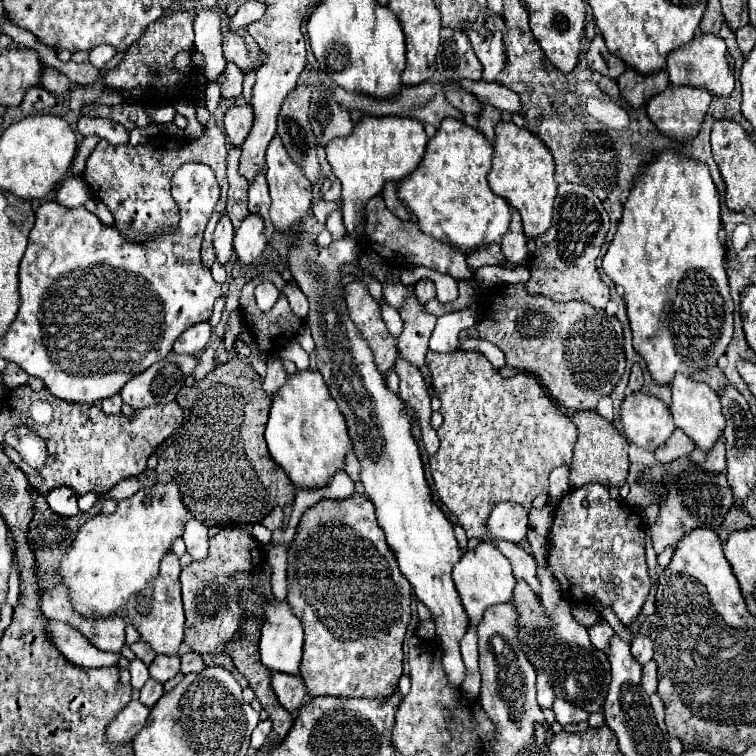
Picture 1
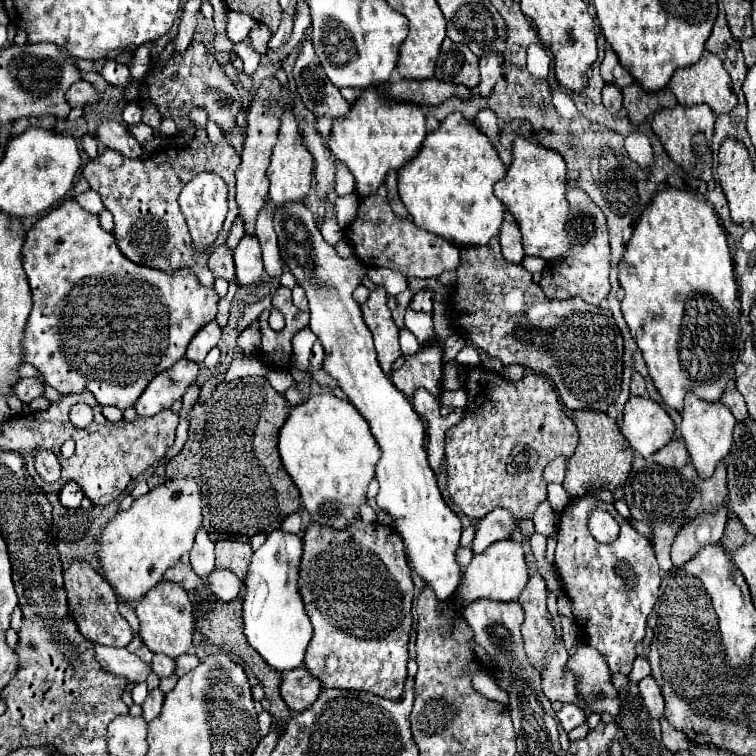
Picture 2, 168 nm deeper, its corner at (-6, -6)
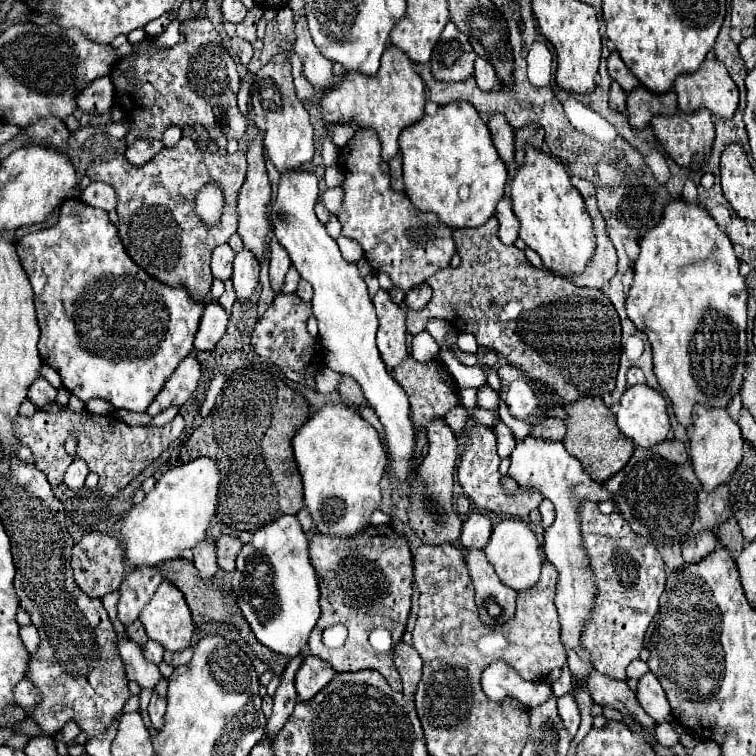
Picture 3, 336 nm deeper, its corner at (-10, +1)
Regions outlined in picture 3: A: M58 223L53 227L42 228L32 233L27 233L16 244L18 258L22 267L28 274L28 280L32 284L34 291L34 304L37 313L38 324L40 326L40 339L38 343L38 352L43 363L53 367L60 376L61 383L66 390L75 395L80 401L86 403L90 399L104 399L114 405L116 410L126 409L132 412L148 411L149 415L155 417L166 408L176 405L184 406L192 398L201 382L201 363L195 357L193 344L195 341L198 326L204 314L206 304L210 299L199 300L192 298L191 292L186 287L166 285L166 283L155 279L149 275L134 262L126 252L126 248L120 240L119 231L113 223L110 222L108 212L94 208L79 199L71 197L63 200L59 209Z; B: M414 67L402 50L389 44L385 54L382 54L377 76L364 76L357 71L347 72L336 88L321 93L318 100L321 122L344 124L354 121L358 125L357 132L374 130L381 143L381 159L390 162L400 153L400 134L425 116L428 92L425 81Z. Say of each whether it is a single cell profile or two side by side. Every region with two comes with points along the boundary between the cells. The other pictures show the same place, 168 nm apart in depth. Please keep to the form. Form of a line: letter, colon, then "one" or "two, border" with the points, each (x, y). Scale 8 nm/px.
A: two, border (193, 353), (189, 353), (171, 372), (161, 389), (147, 406), (147, 409)
B: one

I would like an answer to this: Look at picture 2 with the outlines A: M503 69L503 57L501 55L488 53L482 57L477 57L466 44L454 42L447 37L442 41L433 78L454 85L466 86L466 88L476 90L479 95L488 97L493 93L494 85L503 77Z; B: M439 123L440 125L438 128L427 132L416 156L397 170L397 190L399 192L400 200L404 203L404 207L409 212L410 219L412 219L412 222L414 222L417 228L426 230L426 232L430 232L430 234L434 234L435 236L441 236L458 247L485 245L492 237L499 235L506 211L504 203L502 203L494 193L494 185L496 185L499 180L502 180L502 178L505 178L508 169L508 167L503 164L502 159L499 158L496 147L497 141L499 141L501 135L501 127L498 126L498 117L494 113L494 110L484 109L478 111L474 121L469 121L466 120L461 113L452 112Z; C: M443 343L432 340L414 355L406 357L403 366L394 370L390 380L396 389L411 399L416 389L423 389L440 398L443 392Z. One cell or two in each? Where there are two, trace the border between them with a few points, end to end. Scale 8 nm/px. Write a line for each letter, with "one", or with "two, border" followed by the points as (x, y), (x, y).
A: two, border (479, 57), (477, 62), (479, 80), (475, 87), (476, 89)
B: two, border (473, 121), (484, 134), (495, 146)
C: one

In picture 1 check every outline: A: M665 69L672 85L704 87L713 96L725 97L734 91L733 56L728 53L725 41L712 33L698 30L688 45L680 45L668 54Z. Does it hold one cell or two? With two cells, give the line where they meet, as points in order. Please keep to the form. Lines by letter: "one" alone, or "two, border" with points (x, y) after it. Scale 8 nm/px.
A: one

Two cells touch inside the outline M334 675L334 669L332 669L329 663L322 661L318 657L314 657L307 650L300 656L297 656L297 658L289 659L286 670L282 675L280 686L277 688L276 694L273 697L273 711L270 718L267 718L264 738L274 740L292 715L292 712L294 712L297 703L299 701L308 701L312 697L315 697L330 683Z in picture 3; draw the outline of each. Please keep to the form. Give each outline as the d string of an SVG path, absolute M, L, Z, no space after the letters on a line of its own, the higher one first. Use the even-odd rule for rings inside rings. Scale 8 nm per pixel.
M306 650L297 658L289 659L280 686L273 697L273 711L270 718L267 718L264 732L265 739L274 740L277 737L279 731L282 730L286 721L294 712L297 703L299 703L295 688L295 675L302 664L302 660L307 655L309 655L309 652Z
M307 655L302 660L295 675L295 688L299 701L308 701L315 697L334 677L332 666L314 655Z

